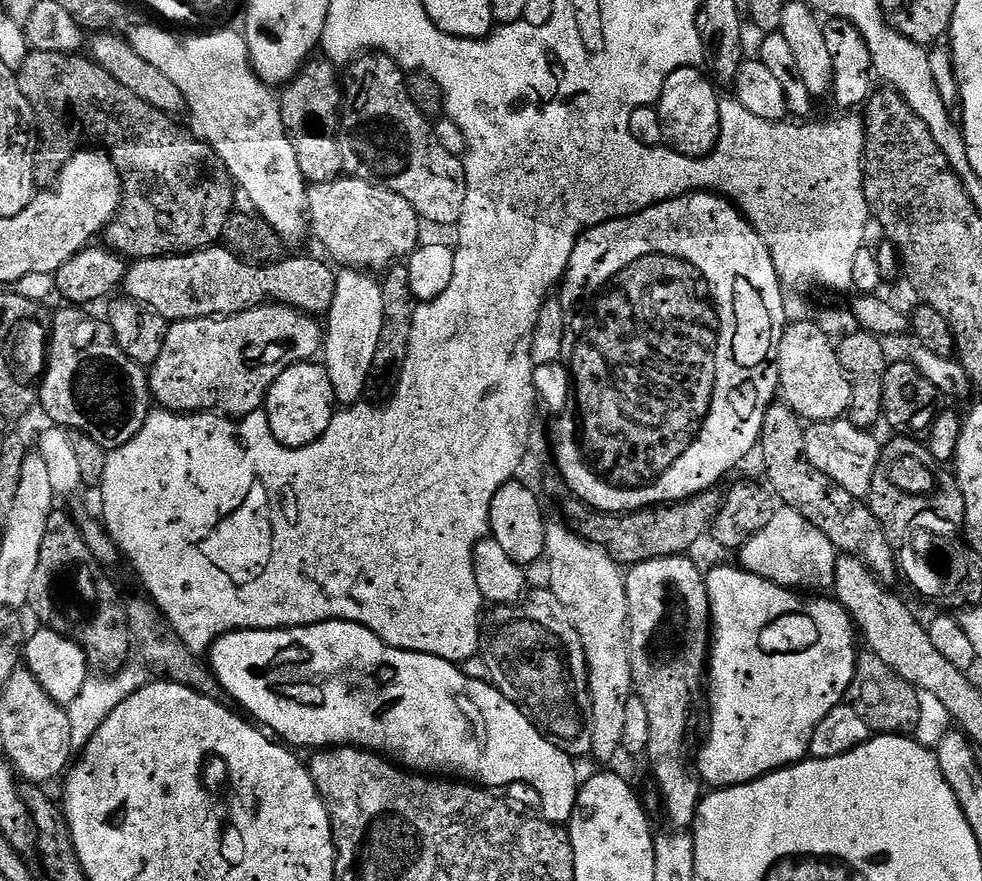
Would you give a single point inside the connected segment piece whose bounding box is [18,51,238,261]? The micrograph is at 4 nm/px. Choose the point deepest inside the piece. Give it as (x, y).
(73, 99)

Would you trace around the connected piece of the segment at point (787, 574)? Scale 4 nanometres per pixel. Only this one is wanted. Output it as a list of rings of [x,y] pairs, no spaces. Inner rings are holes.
[[[781,507],[774,518],[770,518],[770,526],[766,526],[766,530],[754,534],[754,538],[741,546],[738,556],[739,567],[783,588],[805,588],[808,594],[824,594],[827,588],[829,591],[836,586],[837,548],[826,534],[822,534],[822,530],[818,530],[818,526],[806,522],[806,518],[793,508]]]

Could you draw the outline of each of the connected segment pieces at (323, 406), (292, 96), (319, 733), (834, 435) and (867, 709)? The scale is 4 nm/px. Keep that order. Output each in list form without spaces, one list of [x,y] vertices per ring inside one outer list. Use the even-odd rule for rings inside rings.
[[[309,362],[290,366],[277,378],[274,386],[268,392],[266,411],[268,413],[268,421],[270,422],[270,430],[277,442],[282,446],[287,448],[305,448],[307,444],[313,444],[314,441],[320,439],[322,434],[326,434],[326,430],[330,426],[334,415],[332,404],[335,405],[336,403],[337,399],[328,377],[328,370],[323,363]]]
[[[312,58],[301,67],[295,80],[283,89],[279,97],[280,113],[284,119],[284,128],[288,131],[290,142],[294,146],[294,154],[298,154],[298,166],[302,166],[302,174],[309,185],[329,184],[332,180],[341,179],[344,172],[342,150],[338,139],[338,129],[342,119],[344,94],[342,91],[342,76],[337,65],[327,58]]]
[[[327,620],[321,624],[309,624],[307,628],[243,628],[240,632],[228,632],[220,636],[210,649],[210,667],[218,682],[229,697],[233,696],[239,707],[257,725],[263,726],[269,733],[275,734],[285,745],[293,749],[312,748],[323,750],[333,746],[351,746],[375,752],[405,769],[416,774],[435,774],[440,778],[459,778],[464,782],[475,782],[480,786],[487,786],[492,790],[504,790],[507,784],[533,784],[540,800],[544,803],[542,815],[552,824],[567,825],[576,810],[576,797],[578,795],[578,779],[573,757],[560,751],[559,747],[529,717],[524,709],[507,700],[495,686],[487,679],[468,680],[463,672],[463,667],[457,666],[453,661],[443,660],[430,654],[421,652],[407,652],[401,648],[390,646],[382,638],[378,638],[370,629],[349,620]]]
[[[847,418],[838,420],[818,420],[809,423],[804,429],[808,461],[822,474],[834,478],[842,490],[864,498],[873,491],[874,470],[880,461],[881,441],[872,437],[871,431],[862,429]]]
[[[882,658],[857,659],[856,673],[848,687],[847,703],[866,721],[866,726],[876,734],[912,734],[918,726],[918,689],[906,678],[899,676]]]

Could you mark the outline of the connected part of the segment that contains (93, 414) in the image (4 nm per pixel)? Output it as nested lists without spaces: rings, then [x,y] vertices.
[[[64,306],[50,320],[50,339],[46,353],[44,375],[38,385],[38,404],[49,416],[53,425],[72,432],[81,432],[105,450],[121,448],[142,430],[146,418],[154,410],[152,387],[148,385],[149,373],[135,364],[118,346],[112,328],[103,319],[95,320],[91,311],[80,306]]]

